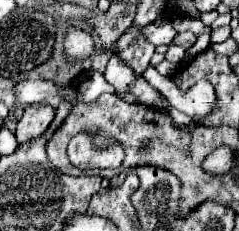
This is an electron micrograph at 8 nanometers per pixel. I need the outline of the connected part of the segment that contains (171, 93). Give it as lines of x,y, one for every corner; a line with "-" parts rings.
148,67
144,73
144,79
158,89
172,107
180,109
182,113
186,113
188,117
204,117
206,113
210,113
214,109
214,101
216,101
216,93
214,87
208,81
198,81
190,91
180,91
172,79
162,77
154,67

